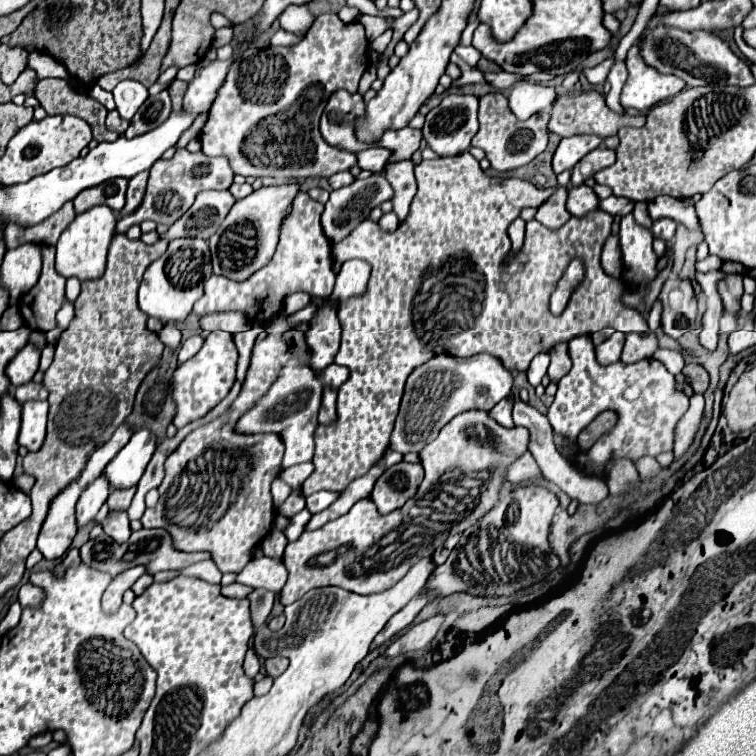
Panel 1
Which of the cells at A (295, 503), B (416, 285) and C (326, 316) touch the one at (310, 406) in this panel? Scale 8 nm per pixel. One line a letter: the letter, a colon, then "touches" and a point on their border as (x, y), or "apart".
A: touches (285, 499)
B: touches (313, 441)
C: touches (321, 371)

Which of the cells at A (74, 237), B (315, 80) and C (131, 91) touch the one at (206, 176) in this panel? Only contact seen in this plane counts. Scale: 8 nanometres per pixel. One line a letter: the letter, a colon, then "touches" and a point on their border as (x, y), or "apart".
A: touches (115, 226)
B: touches (218, 156)
C: apart

